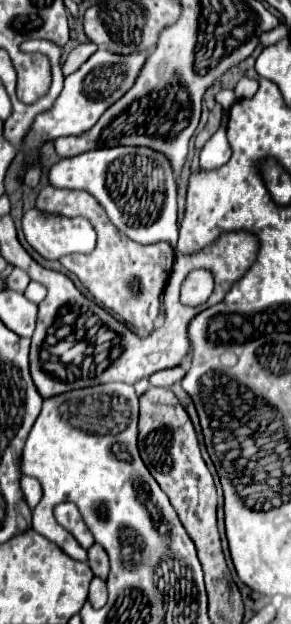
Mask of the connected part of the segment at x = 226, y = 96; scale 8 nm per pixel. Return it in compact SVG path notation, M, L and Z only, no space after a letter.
M222 90L218 92L215 96L215 100L225 111L228 111L236 101L233 90Z

